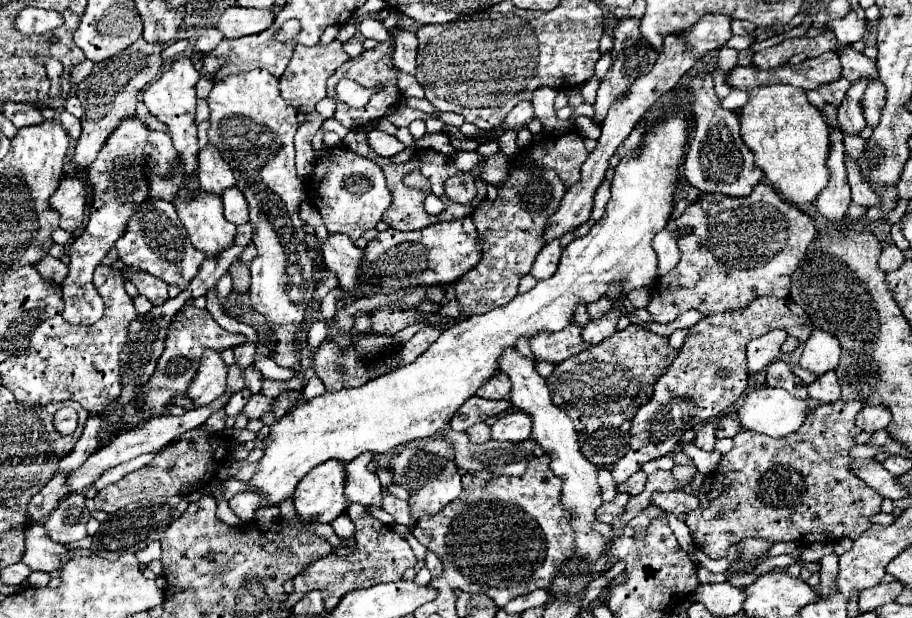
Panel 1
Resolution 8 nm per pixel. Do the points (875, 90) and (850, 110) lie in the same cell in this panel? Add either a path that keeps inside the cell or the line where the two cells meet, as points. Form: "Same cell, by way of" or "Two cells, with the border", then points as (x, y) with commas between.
Two cells, with the border (867, 125), (866, 119), (864, 118), (862, 112), (861, 97), (862, 94), (864, 94), (864, 92), (866, 91), (869, 81)

